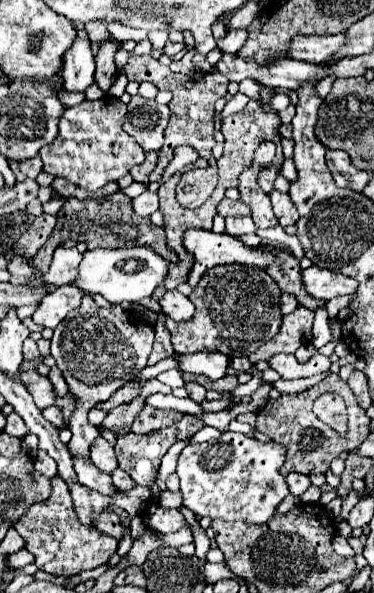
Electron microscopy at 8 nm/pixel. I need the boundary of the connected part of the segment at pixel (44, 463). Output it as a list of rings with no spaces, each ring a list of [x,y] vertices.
[[[37,450],[37,455],[33,456],[34,467],[46,477],[54,477],[58,473],[57,463],[44,450]]]

